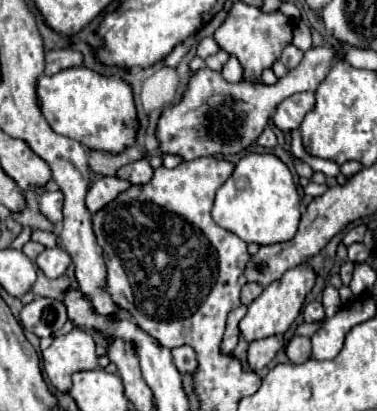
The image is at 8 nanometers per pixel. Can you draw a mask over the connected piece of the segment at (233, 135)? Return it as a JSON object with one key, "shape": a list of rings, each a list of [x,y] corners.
{"shape":[[[312,47],[304,53],[302,63],[288,71],[286,77],[278,79],[276,85],[254,85],[254,83],[236,83],[230,85],[218,71],[200,69],[190,75],[186,91],[180,103],[162,111],[156,123],[156,139],[162,153],[172,153],[184,161],[194,161],[200,157],[228,157],[246,151],[272,119],[276,107],[290,95],[300,91],[316,91],[320,81],[326,77],[334,63],[334,49],[330,47]]]}

